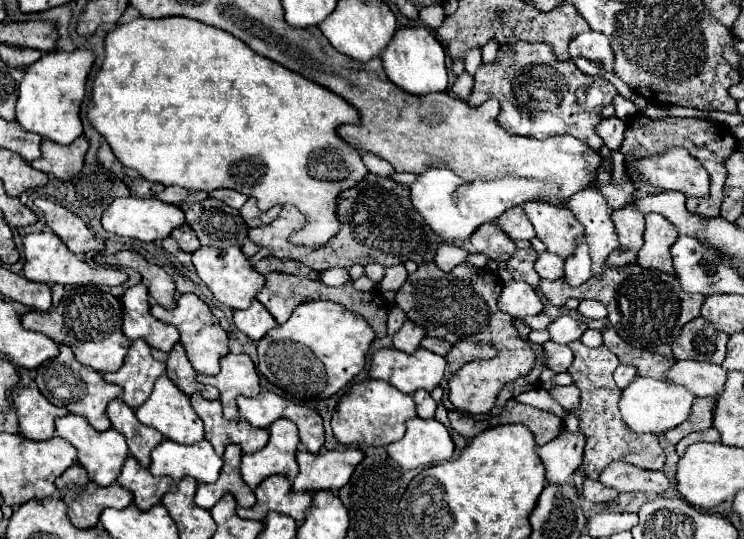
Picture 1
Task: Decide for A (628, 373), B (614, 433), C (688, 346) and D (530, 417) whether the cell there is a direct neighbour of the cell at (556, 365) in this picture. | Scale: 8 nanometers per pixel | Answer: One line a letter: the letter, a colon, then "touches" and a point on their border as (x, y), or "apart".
A: apart
B: touches (573, 357)
C: apart
D: apart

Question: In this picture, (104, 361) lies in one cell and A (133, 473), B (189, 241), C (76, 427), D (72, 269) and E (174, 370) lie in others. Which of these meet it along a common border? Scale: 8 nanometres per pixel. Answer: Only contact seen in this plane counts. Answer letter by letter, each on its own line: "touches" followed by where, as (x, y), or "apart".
A: apart
B: apart
C: apart
D: touches (99, 286)
E: apart

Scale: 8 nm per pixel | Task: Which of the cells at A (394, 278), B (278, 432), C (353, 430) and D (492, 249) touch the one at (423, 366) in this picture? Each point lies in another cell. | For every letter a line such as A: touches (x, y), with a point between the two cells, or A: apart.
A: apart
B: apart
C: touches (391, 385)
D: apart

